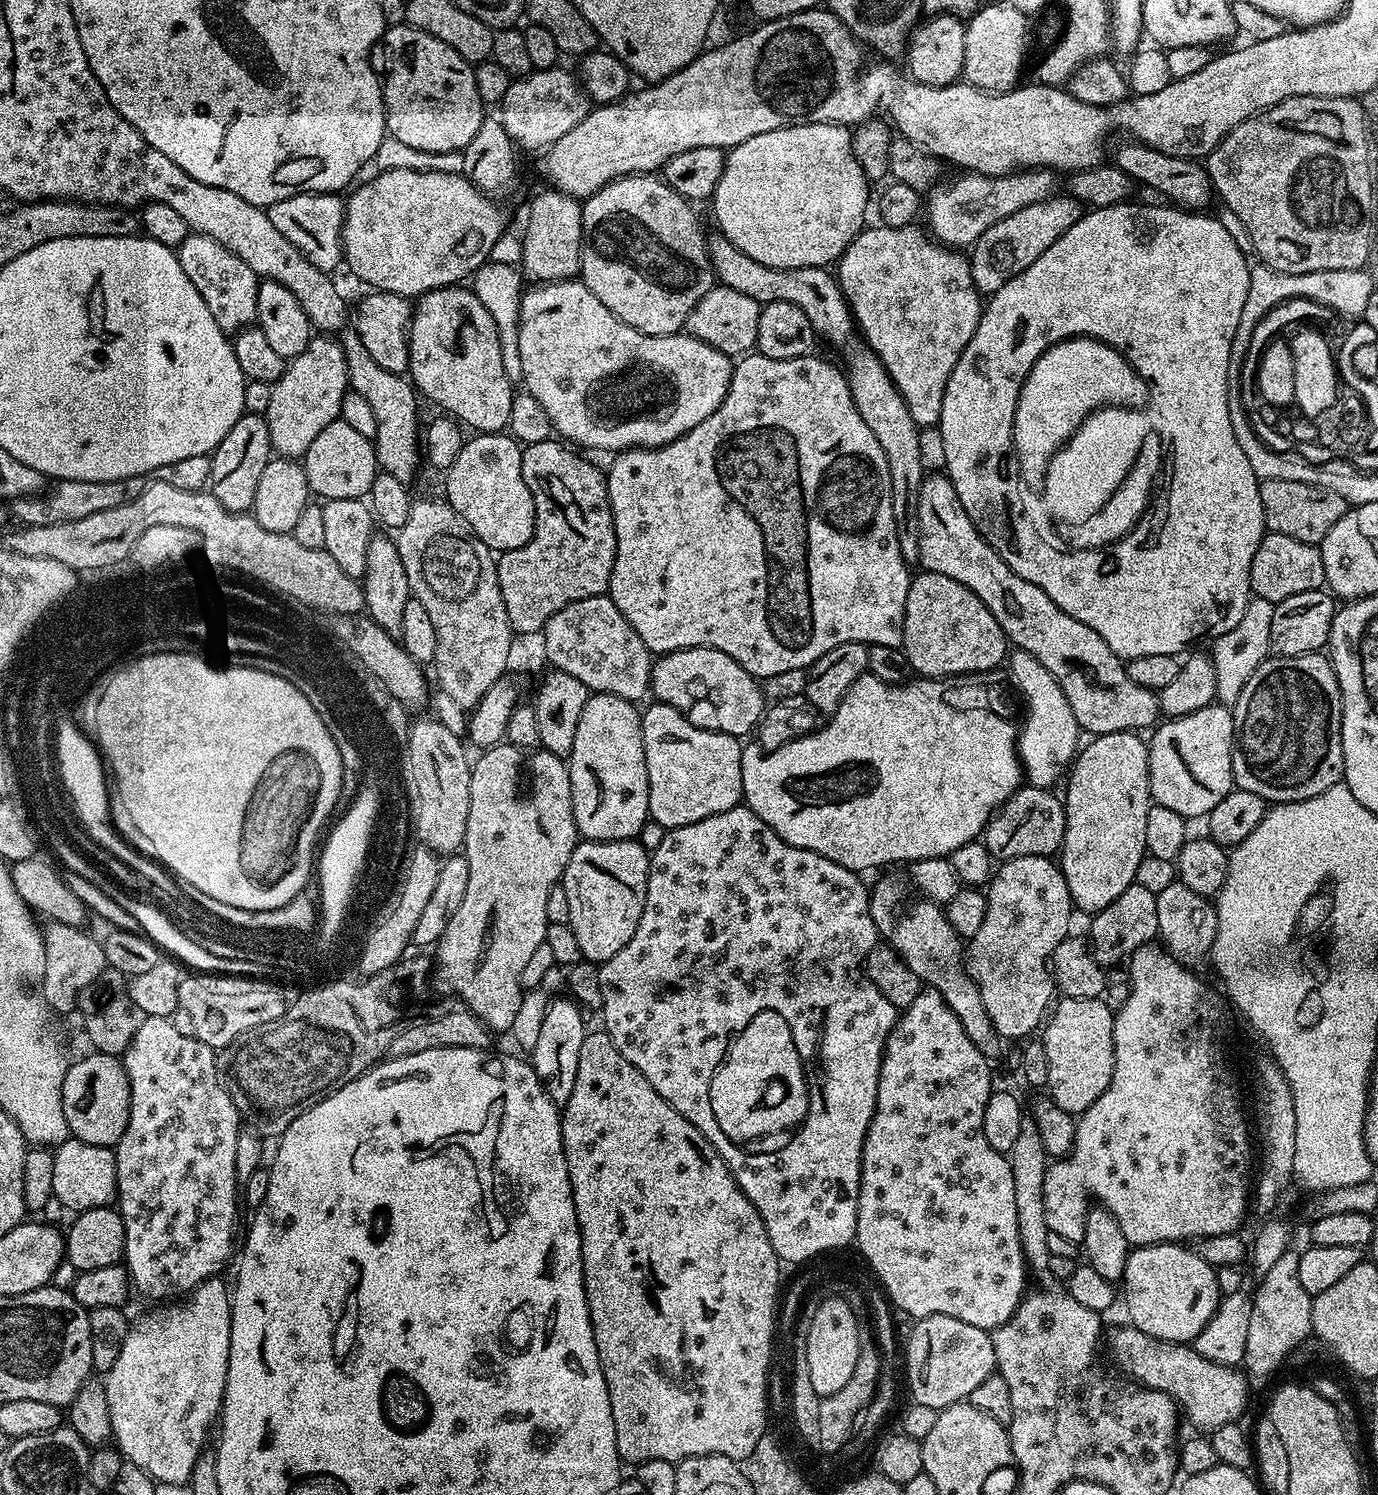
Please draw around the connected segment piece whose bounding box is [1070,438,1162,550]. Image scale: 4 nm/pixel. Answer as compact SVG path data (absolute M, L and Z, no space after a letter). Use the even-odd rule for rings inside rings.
M1149 438L1141 446L1137 460L1134 462L1133 468L1130 469L1127 478L1118 486L1110 500L1093 517L1086 519L1081 524L1071 525L1071 547L1104 550L1115 544L1117 540L1121 540L1140 521L1140 517L1144 515L1149 507L1150 501L1153 499L1152 483L1155 482L1156 475L1159 472L1161 475L1162 444L1159 439ZM1148 499L1150 500L1148 501Z

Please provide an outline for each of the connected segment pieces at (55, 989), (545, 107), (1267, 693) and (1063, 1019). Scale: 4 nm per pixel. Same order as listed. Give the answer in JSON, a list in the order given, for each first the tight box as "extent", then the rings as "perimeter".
[{"extent":[39,920,108,1013],"perimeter":[[[57,920],[45,923],[42,931],[46,952],[45,976],[39,984],[42,999],[53,1013],[68,1012],[77,1007],[81,997],[95,985],[92,983],[100,975],[105,975],[108,963],[104,957],[104,945],[99,939],[95,940],[94,937],[80,932],[84,930],[77,925],[63,924]]]},{"extent":[498,66,590,150],"perimeter":[[[557,66],[538,68],[526,76],[513,79],[510,90],[506,90],[506,98],[499,102],[498,119],[502,126],[506,126],[506,134],[510,134],[517,149],[543,150],[548,145],[558,142],[562,134],[574,130],[574,126],[578,126],[578,122],[586,118],[590,111],[588,94],[581,81],[573,76],[564,69],[564,66]]]},{"extent":[1232,651,1344,805],"perimeter":[[[1323,651],[1297,656],[1269,655],[1250,674],[1232,708],[1236,736],[1232,739],[1232,778],[1235,787],[1258,794],[1273,805],[1314,798],[1344,779],[1340,687],[1331,659]]]},{"extent":[1042,996,1114,1114],"perimeter":[[[1069,996],[1057,999],[1042,1028],[1046,1062],[1050,1066],[1047,1091],[1062,1110],[1073,1114],[1094,1106],[1106,1086],[1110,1086],[1114,1074],[1114,1012],[1104,1002],[1100,998],[1087,1000]]]}]

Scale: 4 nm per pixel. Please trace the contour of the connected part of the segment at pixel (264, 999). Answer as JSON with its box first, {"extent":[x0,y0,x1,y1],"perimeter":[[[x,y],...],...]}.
{"extent":[178,974,285,1050],"perimeter":[[[188,974],[178,986],[179,1008],[190,1014],[196,1039],[214,1050],[223,1050],[243,1032],[285,1015],[284,992],[268,980],[243,980],[240,976]]]}

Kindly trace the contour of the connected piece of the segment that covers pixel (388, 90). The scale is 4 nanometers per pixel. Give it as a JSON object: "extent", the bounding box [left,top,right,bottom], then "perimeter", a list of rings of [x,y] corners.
{"extent":[382,24,486,152],"perimeter":[[[409,24],[389,27],[382,37],[382,49],[388,55],[388,77],[382,80],[384,89],[384,122],[387,135],[406,146],[423,152],[459,152],[474,138],[474,130],[486,119],[486,105],[474,86],[473,65],[462,58],[446,42],[438,42],[430,34]]]}

